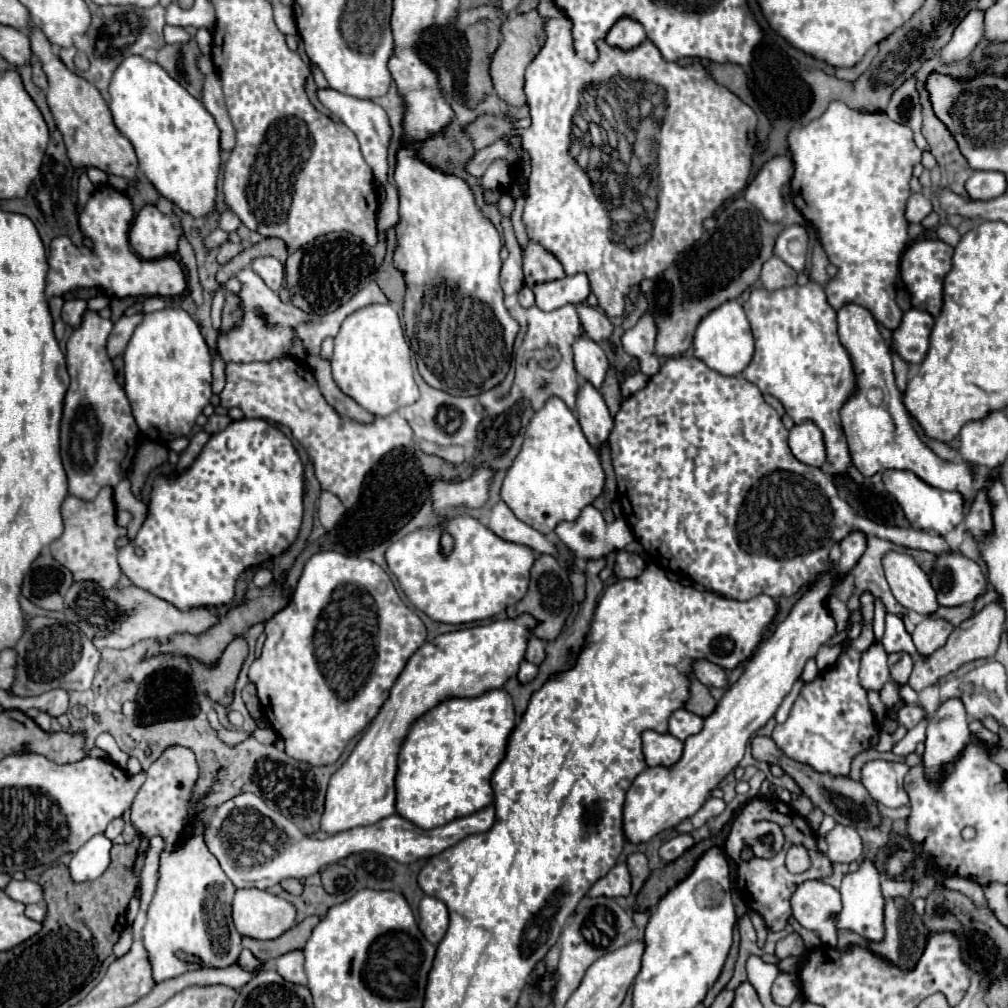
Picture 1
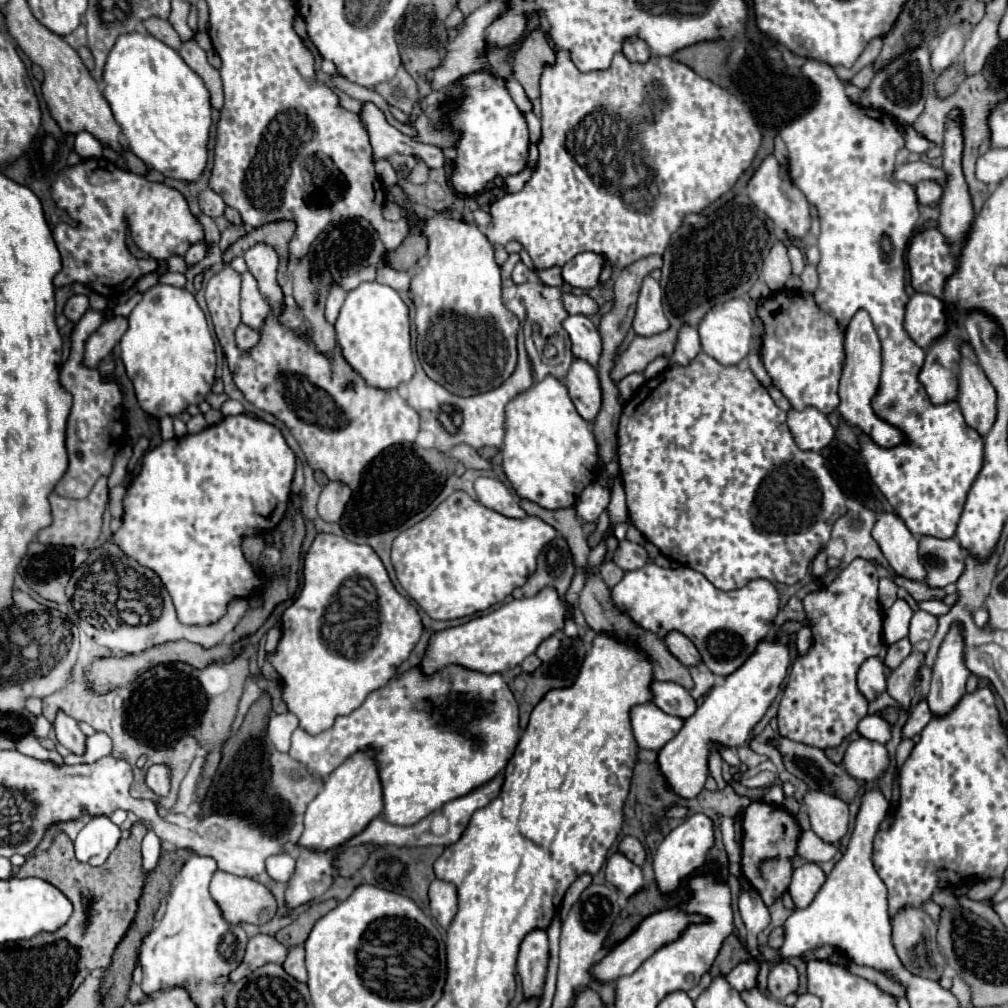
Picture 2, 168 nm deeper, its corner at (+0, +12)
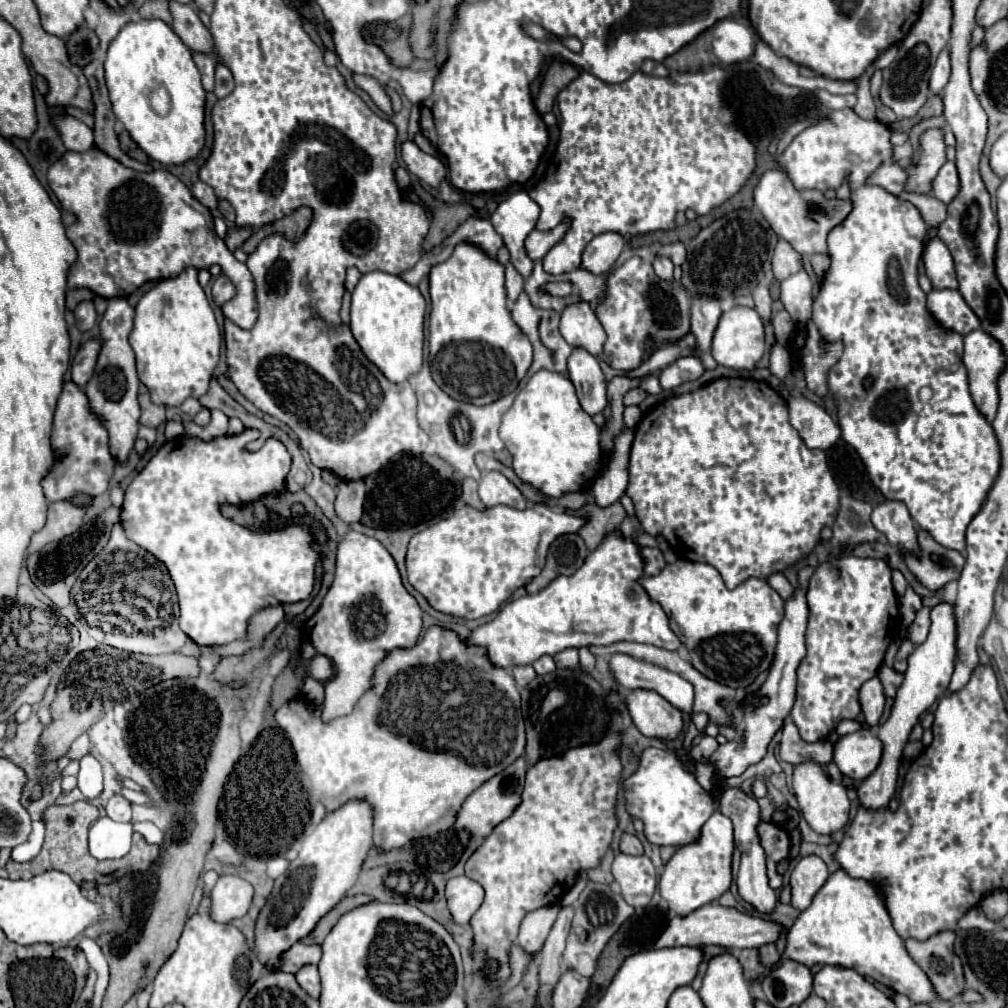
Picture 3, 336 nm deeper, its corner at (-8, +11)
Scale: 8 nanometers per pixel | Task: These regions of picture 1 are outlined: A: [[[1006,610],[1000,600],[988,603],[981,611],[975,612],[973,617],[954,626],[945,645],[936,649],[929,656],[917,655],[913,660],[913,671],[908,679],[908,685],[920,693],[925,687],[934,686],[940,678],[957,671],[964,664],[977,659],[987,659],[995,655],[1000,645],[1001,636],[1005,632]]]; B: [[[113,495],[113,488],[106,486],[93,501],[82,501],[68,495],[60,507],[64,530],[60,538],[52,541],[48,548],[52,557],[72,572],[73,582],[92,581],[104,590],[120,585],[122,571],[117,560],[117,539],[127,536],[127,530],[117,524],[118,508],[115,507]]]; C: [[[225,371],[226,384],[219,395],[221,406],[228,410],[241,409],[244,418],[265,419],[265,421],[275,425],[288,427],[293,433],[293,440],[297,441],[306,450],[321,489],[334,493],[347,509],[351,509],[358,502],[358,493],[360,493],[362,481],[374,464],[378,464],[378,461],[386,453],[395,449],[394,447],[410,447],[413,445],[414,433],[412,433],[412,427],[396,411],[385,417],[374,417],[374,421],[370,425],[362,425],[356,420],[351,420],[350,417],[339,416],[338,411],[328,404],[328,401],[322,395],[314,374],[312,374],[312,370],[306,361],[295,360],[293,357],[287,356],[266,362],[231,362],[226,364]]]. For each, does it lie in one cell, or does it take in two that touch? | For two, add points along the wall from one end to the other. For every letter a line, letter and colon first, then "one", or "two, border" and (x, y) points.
A: one
B: one
C: one

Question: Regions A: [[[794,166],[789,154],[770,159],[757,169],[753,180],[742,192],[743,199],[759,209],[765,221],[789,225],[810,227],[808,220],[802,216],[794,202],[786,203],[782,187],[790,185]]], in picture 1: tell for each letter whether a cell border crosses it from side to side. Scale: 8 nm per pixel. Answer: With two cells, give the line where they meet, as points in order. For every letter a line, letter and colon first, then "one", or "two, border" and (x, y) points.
A: one

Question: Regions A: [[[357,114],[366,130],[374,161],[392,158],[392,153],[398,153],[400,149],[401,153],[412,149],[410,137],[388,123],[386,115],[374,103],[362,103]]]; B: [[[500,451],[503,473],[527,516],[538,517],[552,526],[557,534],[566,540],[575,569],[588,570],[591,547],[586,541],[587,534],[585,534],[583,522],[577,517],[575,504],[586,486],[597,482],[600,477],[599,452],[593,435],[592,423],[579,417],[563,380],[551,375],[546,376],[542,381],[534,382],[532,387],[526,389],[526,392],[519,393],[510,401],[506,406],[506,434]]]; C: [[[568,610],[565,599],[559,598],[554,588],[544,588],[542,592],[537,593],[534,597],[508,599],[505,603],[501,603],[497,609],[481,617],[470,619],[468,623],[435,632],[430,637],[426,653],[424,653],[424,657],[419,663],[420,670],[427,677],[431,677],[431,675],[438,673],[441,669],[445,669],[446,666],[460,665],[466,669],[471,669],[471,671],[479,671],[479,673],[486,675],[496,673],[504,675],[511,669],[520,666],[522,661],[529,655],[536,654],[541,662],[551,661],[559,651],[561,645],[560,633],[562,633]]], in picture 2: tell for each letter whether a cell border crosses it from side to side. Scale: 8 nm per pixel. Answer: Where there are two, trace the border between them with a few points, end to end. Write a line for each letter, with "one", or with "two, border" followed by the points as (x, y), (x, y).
A: one
B: two, border (517, 498), (531, 500), (549, 509), (574, 508)
C: two, border (559, 634), (550, 634), (535, 649), (535, 653)

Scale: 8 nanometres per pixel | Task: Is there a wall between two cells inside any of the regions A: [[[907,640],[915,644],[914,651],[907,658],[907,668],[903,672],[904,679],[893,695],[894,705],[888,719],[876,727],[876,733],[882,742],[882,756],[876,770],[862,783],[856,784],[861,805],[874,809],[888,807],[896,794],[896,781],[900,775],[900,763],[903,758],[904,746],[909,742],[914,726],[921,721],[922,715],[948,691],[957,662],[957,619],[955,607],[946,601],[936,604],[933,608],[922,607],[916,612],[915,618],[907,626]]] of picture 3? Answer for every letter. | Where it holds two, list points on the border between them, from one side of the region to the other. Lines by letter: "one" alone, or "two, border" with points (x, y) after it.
A: two, border (931, 609), (929, 611), (930, 625), (927, 635), (923, 641), (915, 645)

